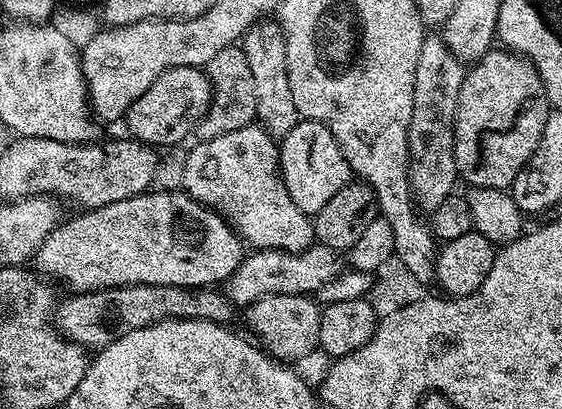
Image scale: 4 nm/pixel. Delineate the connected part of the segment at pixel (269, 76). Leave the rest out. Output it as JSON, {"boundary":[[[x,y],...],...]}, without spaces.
{"boundary":[[[261,20],[251,30],[246,31],[240,45],[248,56],[248,69],[252,72],[252,81],[256,88],[257,121],[275,140],[284,139],[288,132],[292,132],[292,128],[296,128],[300,115],[292,100],[292,88],[288,88],[282,30],[277,21]]]}

